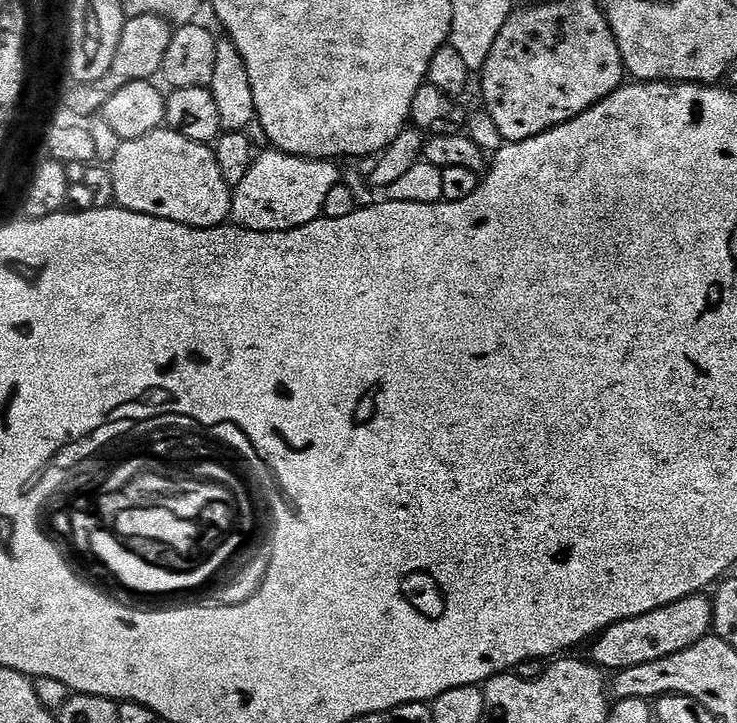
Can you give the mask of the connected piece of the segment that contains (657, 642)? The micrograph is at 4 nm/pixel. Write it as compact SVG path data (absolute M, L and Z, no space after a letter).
M704 594L686 596L670 606L650 610L641 616L618 620L591 641L591 663L601 670L619 670L642 666L642 662L658 662L678 650L686 650L709 635L712 627L712 600Z

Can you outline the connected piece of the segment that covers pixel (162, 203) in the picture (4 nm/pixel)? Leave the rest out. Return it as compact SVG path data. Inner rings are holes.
M166 126L142 138L120 143L118 154L114 154L112 159L110 171L112 192L116 195L115 203L131 212L178 222L191 228L218 228L232 215L233 189L229 188L226 178L222 178L222 170L218 170L215 151L207 144L190 142L190 138L182 138L182 134L172 132Z

